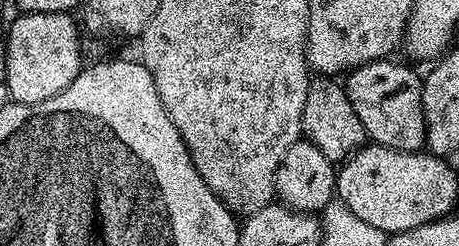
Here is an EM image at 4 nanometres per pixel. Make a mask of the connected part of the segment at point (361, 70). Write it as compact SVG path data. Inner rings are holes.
M386 57L384 59L376 59L374 63L368 63L362 67L356 67L354 71L348 72L344 76L343 86L347 93L347 101L351 101L351 106L355 108L355 114L359 117L359 121L363 121L363 129L365 130L366 136L372 142L383 145L384 147L390 147L396 151L421 151L425 147L425 118L423 117L423 101L421 100L421 84L422 80L419 75L416 75L413 71L408 71L401 63L392 63L392 58Z

